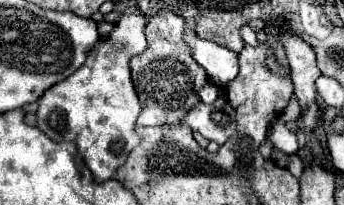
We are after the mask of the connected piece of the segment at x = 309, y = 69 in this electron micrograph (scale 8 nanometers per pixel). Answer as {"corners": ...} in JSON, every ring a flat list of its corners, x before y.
{"corners":[[280,31,280,39,290,63,290,79,294,83,294,93,304,111,304,125,308,129,314,129,320,117,314,87,314,81,320,77,320,69,316,67,316,53,300,35,292,31]]}

